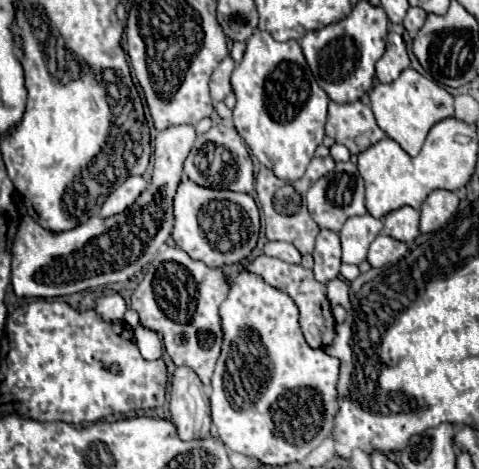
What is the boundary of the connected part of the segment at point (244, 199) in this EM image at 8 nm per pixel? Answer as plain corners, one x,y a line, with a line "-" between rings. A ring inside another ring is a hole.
182,178
174,196
174,228
172,228
172,238
178,248
186,250
190,258
202,260
208,266
228,266
234,262
244,260
252,248
256,246
260,232
260,214
254,198
244,192
232,192
232,190
214,190
200,186
192,182
190,178

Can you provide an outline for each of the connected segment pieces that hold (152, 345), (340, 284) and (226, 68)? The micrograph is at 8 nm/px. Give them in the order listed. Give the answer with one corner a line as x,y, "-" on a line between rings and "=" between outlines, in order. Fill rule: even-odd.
136,326
134,334
136,334
140,354
146,360
156,360
156,358
162,356
162,342
160,342
160,338
158,338
158,334
154,330
144,328
144,326
=
334,278
330,284
328,284
328,300
330,304
346,304
348,302
348,282
344,282
342,278
=
228,56
220,62
220,66
212,72
212,80
210,80
210,96
214,102
222,102
230,92
230,74
234,70
234,60

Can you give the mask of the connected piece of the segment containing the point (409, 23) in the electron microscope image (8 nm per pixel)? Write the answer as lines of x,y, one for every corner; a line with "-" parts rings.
410,8
406,18
404,18
404,28
410,32
410,36
416,36
416,32
424,26
426,22
426,12
422,8

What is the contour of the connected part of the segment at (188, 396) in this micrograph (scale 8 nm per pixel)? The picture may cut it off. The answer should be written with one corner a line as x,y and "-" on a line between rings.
176,368
170,382
170,414
182,440
202,440
210,436
210,400
204,394
200,378
186,370

